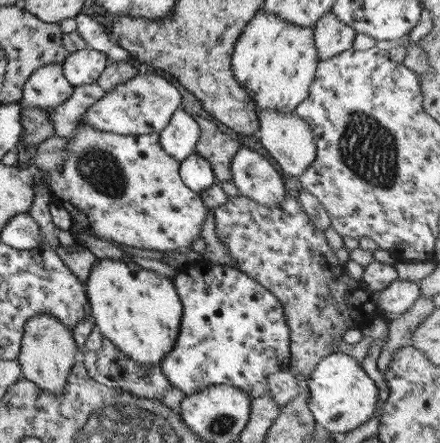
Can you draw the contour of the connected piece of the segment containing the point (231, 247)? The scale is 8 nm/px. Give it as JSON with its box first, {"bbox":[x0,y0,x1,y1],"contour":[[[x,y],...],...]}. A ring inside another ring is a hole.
{"bbox":[213,192,420,377],"contour":[[[287,192],[279,207],[261,207],[259,203],[243,195],[227,197],[223,205],[213,208],[213,229],[220,243],[227,248],[227,254],[234,259],[231,267],[237,268],[267,288],[281,303],[289,330],[288,364],[303,377],[309,377],[319,359],[331,353],[331,342],[341,340],[343,330],[361,328],[375,316],[397,316],[407,311],[420,296],[417,282],[397,279],[381,291],[371,292],[361,279],[355,281],[347,277],[346,269],[335,258],[335,253],[328,247],[324,235],[315,227],[315,223],[311,223],[308,215],[305,215],[298,199]]]}

